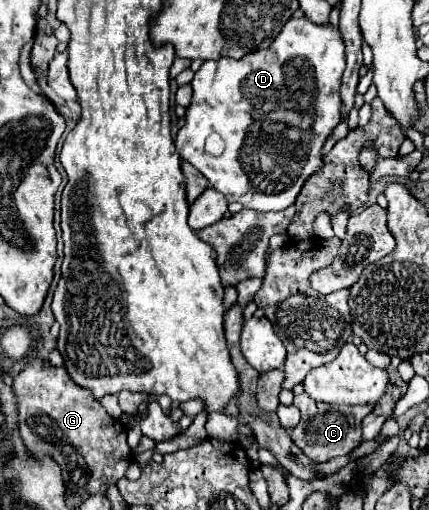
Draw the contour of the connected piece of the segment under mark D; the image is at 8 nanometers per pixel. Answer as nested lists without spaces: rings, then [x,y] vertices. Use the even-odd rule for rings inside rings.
[[[291,18],[289,22],[285,22],[281,34],[271,42],[271,46],[267,50],[257,50],[253,54],[245,54],[245,58],[241,58],[241,60],[219,58],[219,60],[203,62],[203,66],[195,72],[195,78],[191,80],[193,98],[191,98],[191,104],[187,108],[187,114],[185,114],[185,126],[177,132],[177,138],[175,138],[175,146],[177,146],[177,152],[181,154],[181,160],[187,160],[189,164],[193,164],[209,180],[209,186],[213,190],[221,192],[227,198],[228,203],[237,202],[244,208],[252,210],[283,210],[283,208],[291,206],[295,202],[301,186],[305,184],[305,180],[313,172],[319,170],[321,148],[325,144],[325,138],[333,132],[333,128],[337,126],[337,122],[341,118],[341,114],[339,114],[339,110],[341,110],[339,86],[341,86],[343,70],[345,70],[345,46],[343,46],[341,34],[333,26],[317,26],[307,18]],[[213,132],[221,134],[221,138],[225,140],[225,150],[221,156],[211,156],[205,150],[205,142]]]

